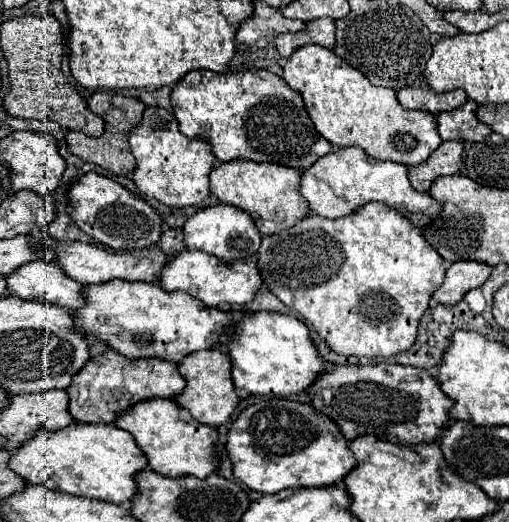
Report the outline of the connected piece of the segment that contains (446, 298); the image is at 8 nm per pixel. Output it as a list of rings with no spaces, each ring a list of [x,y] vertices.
[[[457,261],[447,269],[443,285],[433,293],[433,299],[443,305],[455,305],[463,295],[481,287],[491,275],[491,267],[479,261]]]

